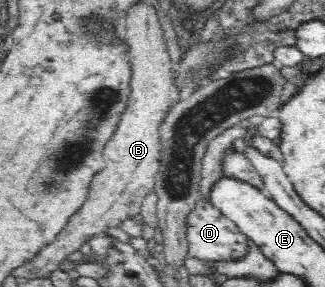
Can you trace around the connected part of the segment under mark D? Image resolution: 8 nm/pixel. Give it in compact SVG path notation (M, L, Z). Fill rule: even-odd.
M198 200L193 212L187 216L188 256L209 261L241 260L249 254L248 238L241 229L221 209L210 201Z

